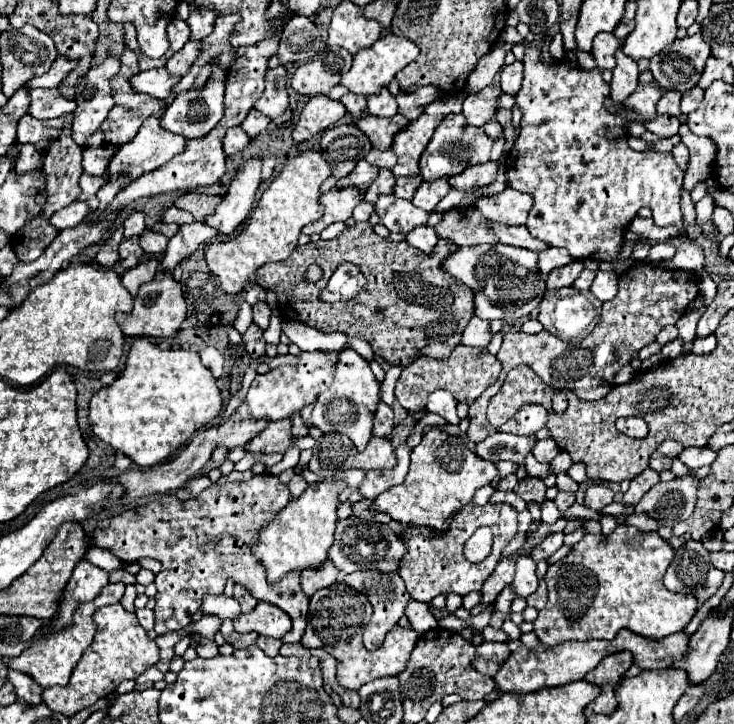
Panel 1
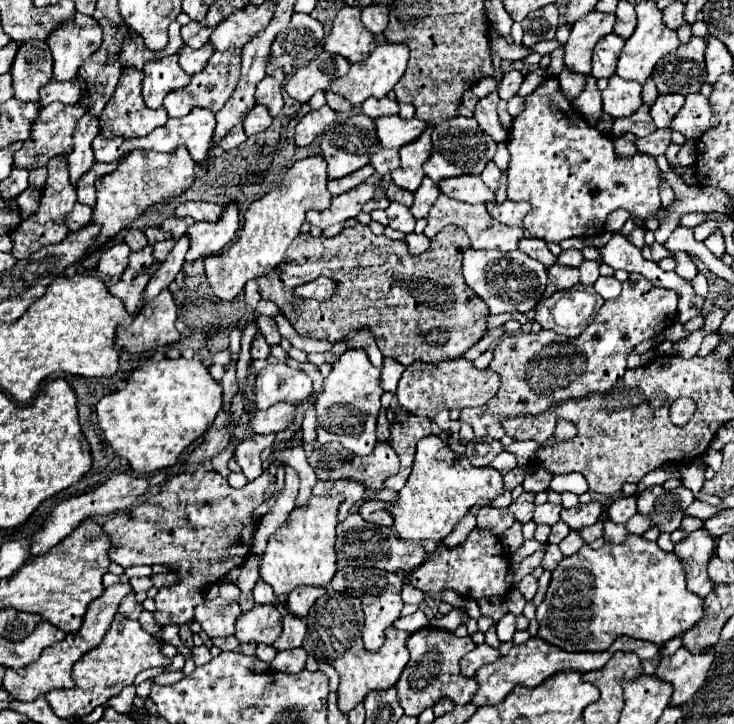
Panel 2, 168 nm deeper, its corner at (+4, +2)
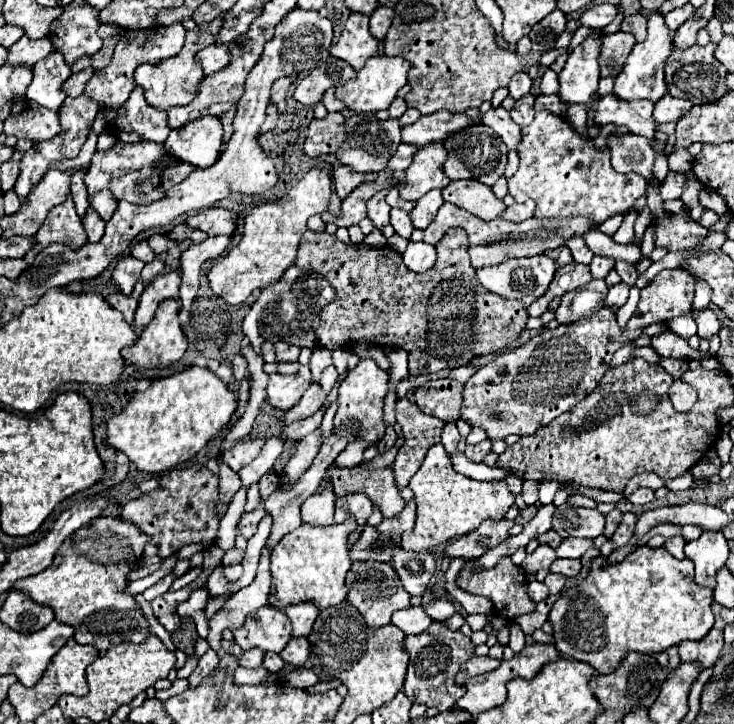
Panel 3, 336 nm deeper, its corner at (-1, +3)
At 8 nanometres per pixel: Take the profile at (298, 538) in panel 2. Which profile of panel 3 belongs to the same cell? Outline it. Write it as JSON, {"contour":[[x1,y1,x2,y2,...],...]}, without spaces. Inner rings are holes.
{"contour":[[348,518,346,522,332,524,332,526,302,524,294,532,286,534,270,554,270,574,274,584,272,604,278,608,302,600,312,600,320,608,340,604,348,594,344,578,352,564,348,556,346,538,352,530,356,530,356,526,358,526,356,520]]}

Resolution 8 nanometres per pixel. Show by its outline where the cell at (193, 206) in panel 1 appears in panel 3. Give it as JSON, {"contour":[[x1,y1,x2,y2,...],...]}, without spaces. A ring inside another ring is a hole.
{"contour":[[206,208,188,216,188,226,200,228,208,234,232,234,236,230,236,214,226,208]]}

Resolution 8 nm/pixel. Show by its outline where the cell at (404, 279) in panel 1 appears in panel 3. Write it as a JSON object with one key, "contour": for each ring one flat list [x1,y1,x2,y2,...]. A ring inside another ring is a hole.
{"contour":[[464,228,448,230,438,242,436,264,424,272,416,274,408,270,402,262,402,256,390,246,374,248,368,244,346,244,340,242,334,234,306,230,294,264,300,270,312,270,322,274,336,290,334,302,322,308,320,326,316,328,318,344,336,350,350,346,352,342,368,342,382,348,404,348,408,352,410,374,434,374,444,368,458,368,468,364,472,358,488,352,496,352,512,344,526,326,526,306,492,294,476,282,476,270,468,258,468,234]]}

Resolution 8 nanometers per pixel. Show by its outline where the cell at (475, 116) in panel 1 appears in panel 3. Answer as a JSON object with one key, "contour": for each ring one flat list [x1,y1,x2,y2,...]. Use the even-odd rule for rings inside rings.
{"contour":[[502,106,488,110,480,118,482,118,482,124,490,126,504,140,504,144,508,146,508,150,516,148,516,144,520,142,520,126,512,122,510,114]]}

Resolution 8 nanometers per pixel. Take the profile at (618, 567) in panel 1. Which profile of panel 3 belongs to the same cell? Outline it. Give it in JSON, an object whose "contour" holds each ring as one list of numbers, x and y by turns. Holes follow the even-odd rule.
{"contour":[[638,546,622,562,608,564,608,558,596,556,592,560,588,576,554,602,548,622,554,628,554,646,562,656,590,664,598,674,614,670,626,652,658,654,670,646,678,646,684,640,700,640,714,626,714,614,710,610,714,598,710,588,700,588,692,578,692,560,678,560,666,552,666,548]]}

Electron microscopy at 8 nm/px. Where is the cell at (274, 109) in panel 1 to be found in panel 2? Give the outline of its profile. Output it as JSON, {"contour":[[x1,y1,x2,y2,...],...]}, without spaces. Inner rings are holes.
{"contour":[[277,69,273,75,267,75,259,85,257,85,257,93,255,99,257,103,265,105,271,113,271,117,277,117,283,109,283,97,281,97,281,87,285,81,285,73,281,69]]}

